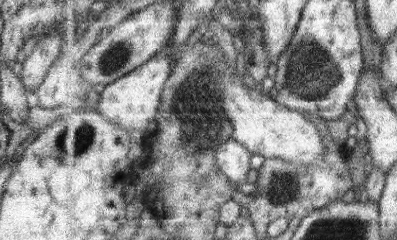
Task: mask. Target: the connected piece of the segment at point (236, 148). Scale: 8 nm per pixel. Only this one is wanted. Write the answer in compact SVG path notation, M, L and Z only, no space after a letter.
M232 137L223 143L217 153L221 168L236 183L249 182L254 168L254 152L240 140Z

